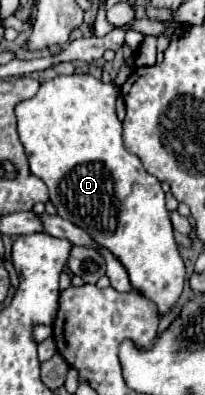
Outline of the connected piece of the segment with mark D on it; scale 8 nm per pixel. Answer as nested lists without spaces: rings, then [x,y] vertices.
[[[72,74],[72,76],[56,76],[52,80],[46,80],[42,82],[38,94],[30,100],[24,100],[16,106],[16,118],[18,118],[18,134],[20,134],[20,142],[26,150],[26,156],[28,156],[28,162],[30,162],[30,172],[34,176],[38,176],[40,180],[44,180],[44,184],[48,186],[50,190],[50,202],[56,206],[56,212],[58,216],[64,216],[64,220],[72,220],[72,224],[84,228],[94,240],[100,240],[100,244],[104,244],[122,264],[124,268],[128,270],[128,276],[132,280],[132,286],[146,298],[150,298],[158,308],[160,308],[160,314],[168,312],[176,300],[180,298],[182,294],[182,288],[184,288],[184,280],[186,280],[186,268],[184,268],[184,262],[180,258],[180,252],[178,252],[178,246],[174,242],[174,228],[170,224],[170,216],[168,216],[168,210],[166,210],[166,204],[164,204],[164,190],[160,188],[160,180],[154,178],[152,174],[148,174],[140,162],[138,156],[132,156],[126,148],[124,148],[124,142],[122,142],[122,122],[118,120],[116,116],[116,98],[118,98],[118,92],[114,88],[114,82],[110,84],[104,84],[102,80],[96,80],[94,76],[90,74]]]

